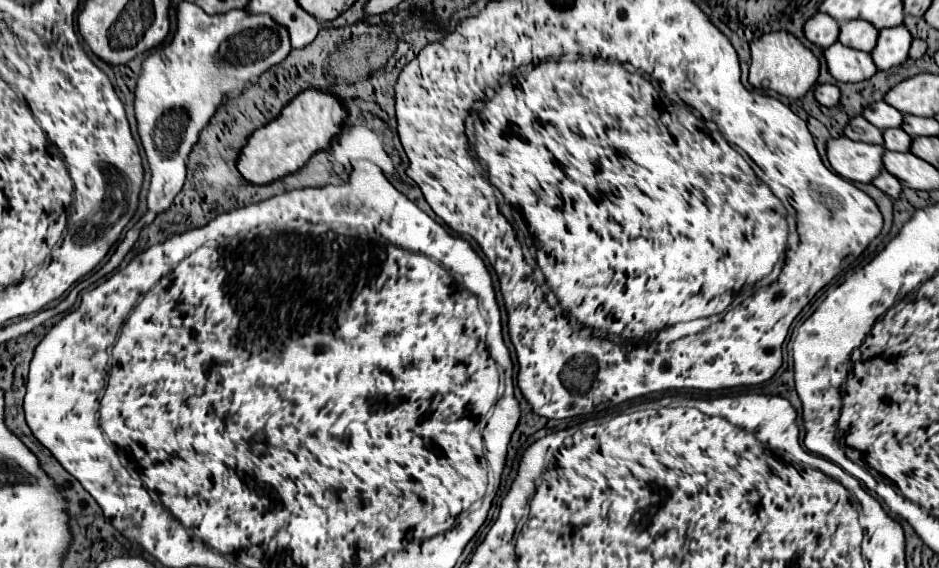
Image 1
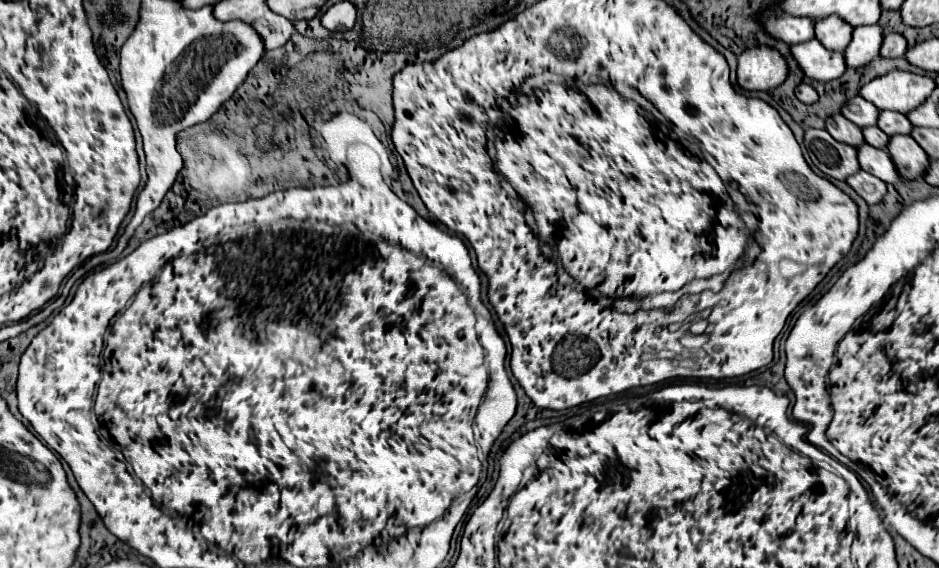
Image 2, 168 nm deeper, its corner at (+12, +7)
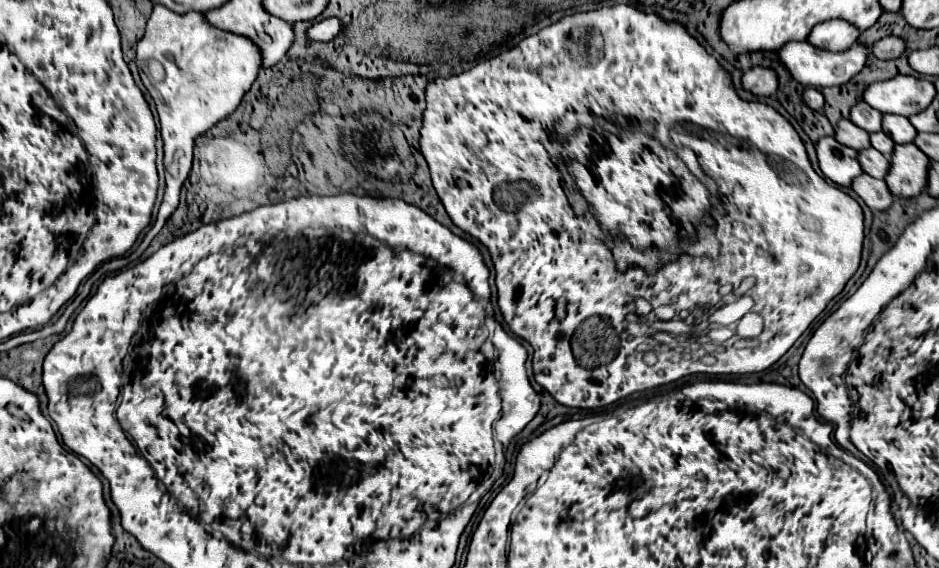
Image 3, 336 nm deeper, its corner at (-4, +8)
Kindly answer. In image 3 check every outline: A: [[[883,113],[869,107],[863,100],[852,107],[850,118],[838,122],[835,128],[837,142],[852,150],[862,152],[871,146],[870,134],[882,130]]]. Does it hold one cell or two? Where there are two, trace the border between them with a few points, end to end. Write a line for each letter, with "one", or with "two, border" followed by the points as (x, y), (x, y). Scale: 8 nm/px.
A: two, border (849, 119), (859, 126), (869, 134)

